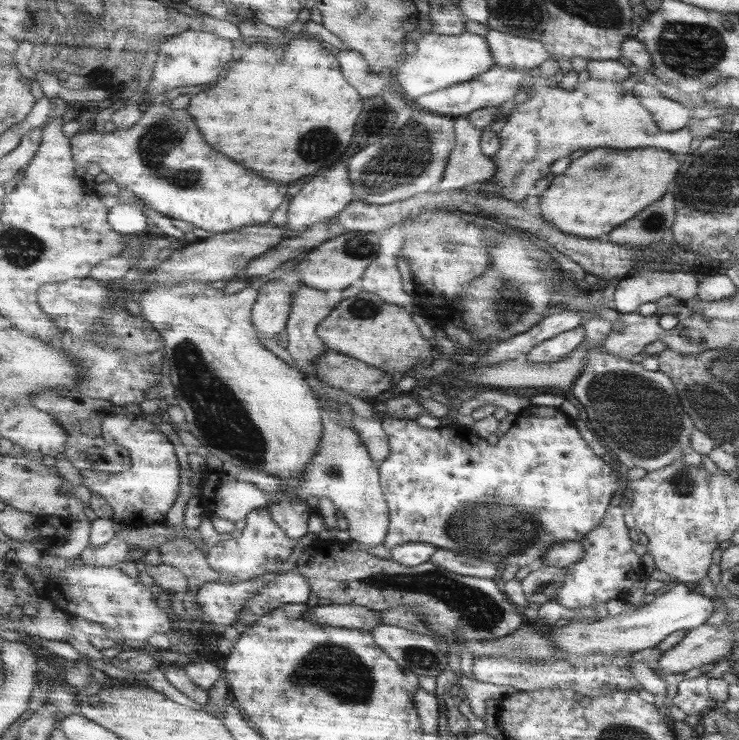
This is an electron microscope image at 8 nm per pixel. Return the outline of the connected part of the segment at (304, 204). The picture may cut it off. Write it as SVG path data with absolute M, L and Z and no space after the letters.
M345 162L337 164L335 168L331 168L329 172L313 178L311 182L307 182L303 186L303 190L289 202L289 214L287 214L287 230L293 234L303 234L307 232L311 226L319 224L319 222L331 222L333 218L337 218L343 210L347 210L351 206L351 202L355 202L355 190L353 190L353 178L351 178L351 168L347 168Z

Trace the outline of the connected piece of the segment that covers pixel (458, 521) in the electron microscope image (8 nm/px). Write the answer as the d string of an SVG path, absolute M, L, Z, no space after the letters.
M529 406L519 414L517 424L505 434L497 446L489 446L479 434L473 432L473 428L461 428L461 426L443 426L437 430L429 430L417 424L417 420L395 420L387 418L385 430L391 442L391 456L379 466L379 472L383 476L383 492L387 496L389 508L391 508L391 528L385 540L387 550L395 550L397 546L407 546L407 544L433 544L437 548L445 550L457 550L461 554L471 554L481 558L491 558L491 562L499 562L501 568L517 564L521 566L537 566L541 558L559 542L581 542L585 540L585 534L591 534L591 530L599 528L603 520L607 518L607 512L611 508L611 494L613 490L617 492L617 478L615 472L611 470L611 464L603 462L603 458L595 452L591 444L587 444L575 426L575 420L567 416L561 408L541 408L541 406Z

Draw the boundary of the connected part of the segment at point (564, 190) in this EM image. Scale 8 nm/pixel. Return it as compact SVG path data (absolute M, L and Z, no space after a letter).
M593 150L551 180L551 186L537 196L537 210L541 220L565 234L607 240L603 236L611 234L613 228L663 196L675 168L675 156L665 150Z

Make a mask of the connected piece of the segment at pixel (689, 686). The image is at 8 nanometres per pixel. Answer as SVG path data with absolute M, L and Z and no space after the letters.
M699 676L699 678L683 678L671 692L671 704L675 708L679 708L681 712L685 712L687 716L695 716L699 712L703 712L703 708L709 704L711 696L707 690L707 676Z

